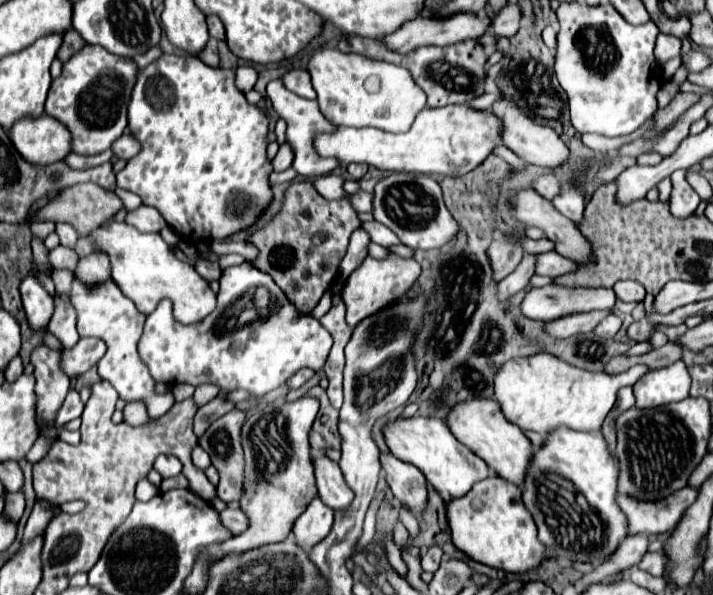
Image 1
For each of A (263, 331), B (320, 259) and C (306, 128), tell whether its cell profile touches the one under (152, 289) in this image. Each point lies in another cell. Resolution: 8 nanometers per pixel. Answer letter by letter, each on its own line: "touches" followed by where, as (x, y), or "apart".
A: touches (179, 321)
B: apart
C: apart

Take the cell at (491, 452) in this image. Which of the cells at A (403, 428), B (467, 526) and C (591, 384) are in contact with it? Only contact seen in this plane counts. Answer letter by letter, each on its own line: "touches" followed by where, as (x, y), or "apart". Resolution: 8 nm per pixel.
A: touches (467, 447)
B: touches (506, 479)
C: touches (506, 417)

